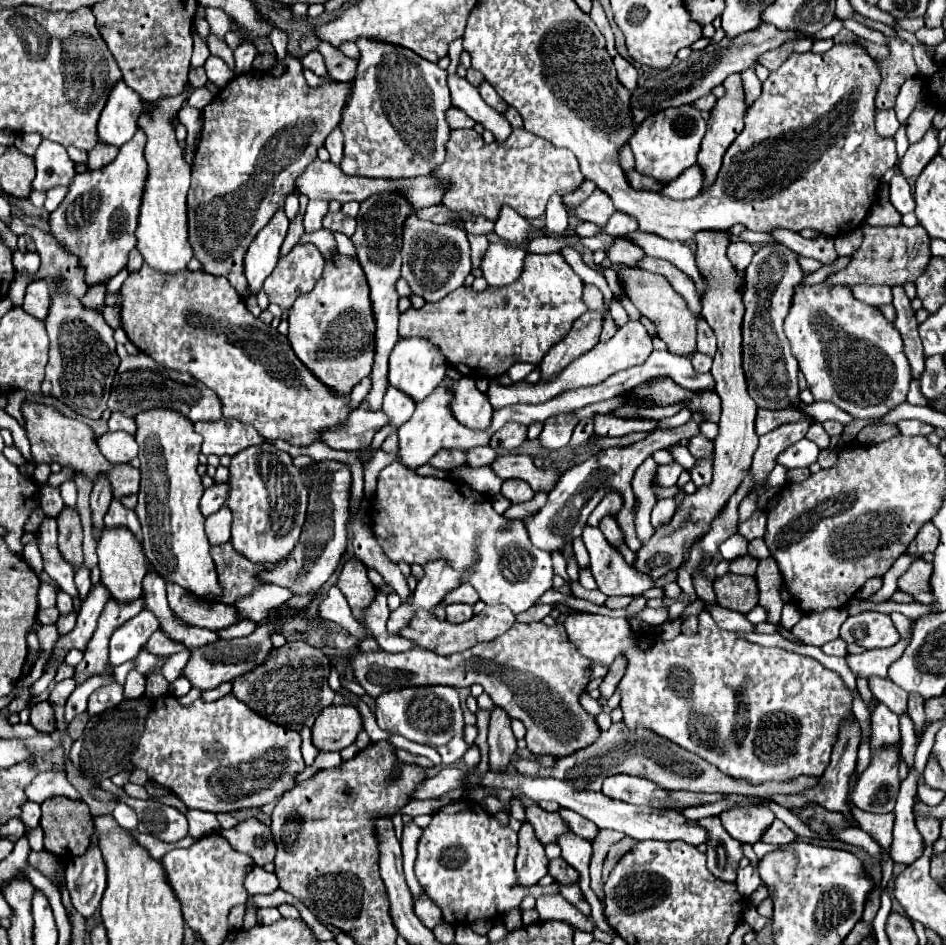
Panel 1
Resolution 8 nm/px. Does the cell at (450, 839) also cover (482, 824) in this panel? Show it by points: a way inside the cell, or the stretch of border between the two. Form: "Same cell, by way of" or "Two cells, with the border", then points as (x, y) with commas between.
Same cell, by way of (458, 830)

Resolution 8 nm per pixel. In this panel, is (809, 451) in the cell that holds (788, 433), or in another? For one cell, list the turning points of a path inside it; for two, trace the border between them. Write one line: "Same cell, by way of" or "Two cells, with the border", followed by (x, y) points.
Two cells, with the border (778, 463), (777, 458), (786, 449), (789, 449), (789, 446), (794, 446), (795, 442), (806, 437)

